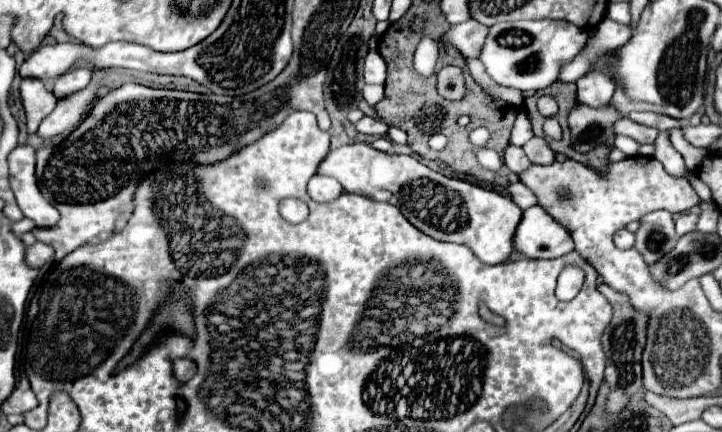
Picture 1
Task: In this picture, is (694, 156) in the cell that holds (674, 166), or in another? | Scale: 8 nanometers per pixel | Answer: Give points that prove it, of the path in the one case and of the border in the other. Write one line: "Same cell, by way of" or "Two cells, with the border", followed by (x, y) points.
Two cells, with the border (668, 131), (671, 144), (683, 157), (688, 170)

